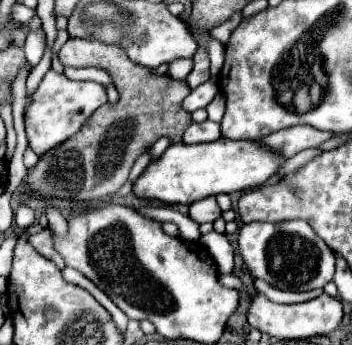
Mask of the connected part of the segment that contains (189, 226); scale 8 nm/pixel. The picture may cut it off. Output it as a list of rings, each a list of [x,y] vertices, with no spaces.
[[[142,207],[140,213],[144,217],[152,217],[152,219],[158,219],[158,221],[170,221],[174,225],[178,225],[180,229],[180,237],[184,241],[196,241],[200,237],[200,231],[198,231],[198,223],[192,221],[188,215],[182,215],[182,213],[162,213],[162,211],[156,211],[160,207]]]

